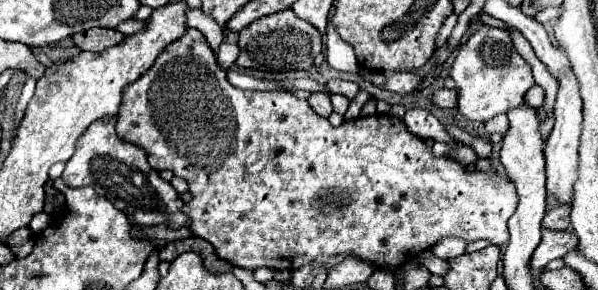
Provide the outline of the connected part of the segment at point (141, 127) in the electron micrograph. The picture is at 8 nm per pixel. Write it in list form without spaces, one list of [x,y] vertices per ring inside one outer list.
[[[189,28],[181,38],[171,42],[157,56],[157,62],[151,66],[151,70],[141,74],[141,78],[137,78],[137,82],[133,82],[133,86],[125,90],[125,106],[121,106],[121,118],[117,118],[117,134],[127,142],[141,146],[147,152],[147,162],[157,172],[171,170],[175,176],[185,178],[191,192],[191,200],[185,204],[185,214],[191,220],[193,232],[203,240],[211,242],[219,258],[247,270],[257,270],[261,266],[271,270],[297,270],[307,264],[319,264],[327,272],[331,272],[339,262],[351,256],[363,262],[371,262],[377,268],[393,270],[395,266],[405,266],[407,262],[413,262],[417,254],[429,250],[441,238],[449,238],[449,236],[459,236],[465,240],[489,238],[495,246],[501,246],[509,240],[507,220],[517,208],[515,186],[509,178],[501,178],[495,172],[471,172],[471,170],[465,170],[465,166],[459,164],[457,160],[433,156],[431,148],[421,138],[413,136],[401,118],[395,118],[391,114],[373,114],[373,116],[361,116],[357,120],[351,120],[333,128],[327,118],[321,118],[319,114],[313,112],[307,100],[299,100],[291,92],[277,92],[277,94],[251,92],[251,90],[239,90],[235,86],[229,86],[225,70],[221,70],[215,64],[213,50],[207,46],[203,34],[195,28]]]

